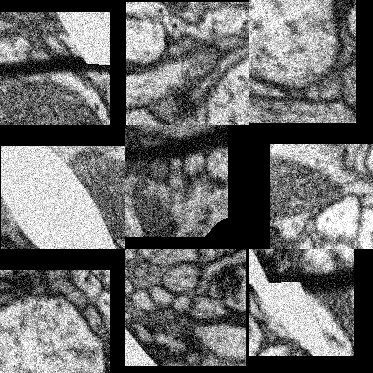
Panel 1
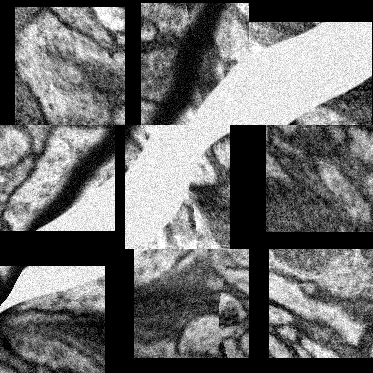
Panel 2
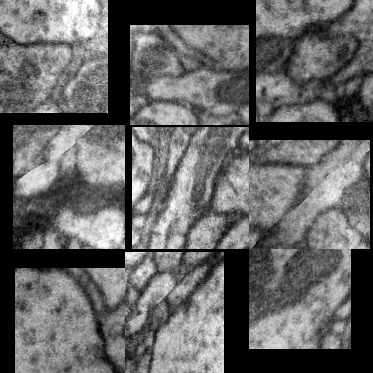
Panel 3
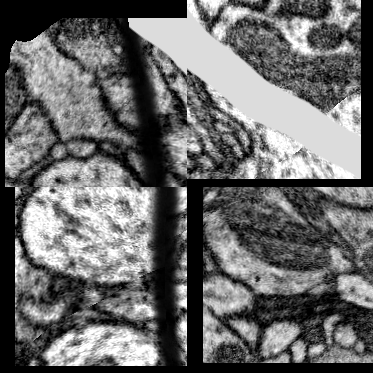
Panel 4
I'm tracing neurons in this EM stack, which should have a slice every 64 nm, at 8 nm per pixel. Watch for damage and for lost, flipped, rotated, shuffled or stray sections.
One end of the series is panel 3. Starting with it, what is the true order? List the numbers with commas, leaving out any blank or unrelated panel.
3, 4, 1, 2

